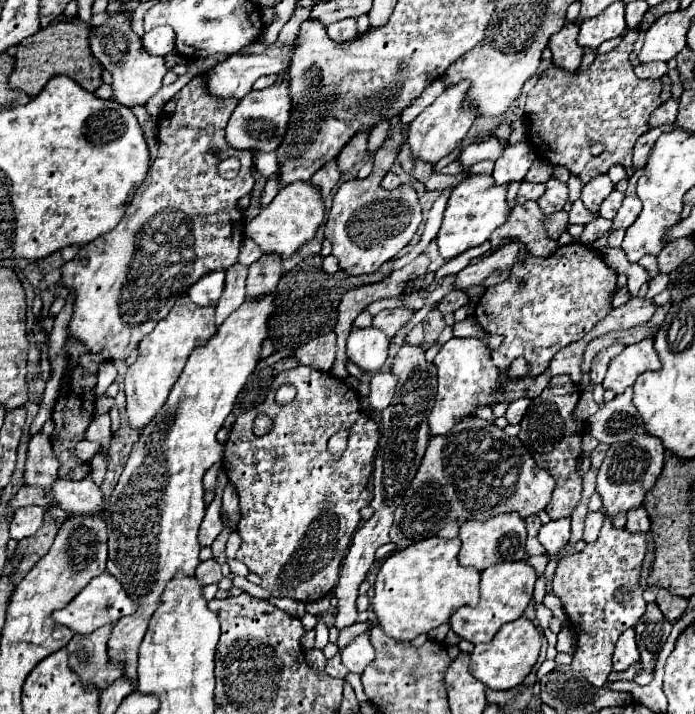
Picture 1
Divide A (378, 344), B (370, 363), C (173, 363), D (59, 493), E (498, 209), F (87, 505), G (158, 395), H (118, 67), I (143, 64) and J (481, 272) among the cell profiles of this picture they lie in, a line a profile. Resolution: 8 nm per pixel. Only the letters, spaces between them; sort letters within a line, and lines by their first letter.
A B
C G
D F
E
H I
J

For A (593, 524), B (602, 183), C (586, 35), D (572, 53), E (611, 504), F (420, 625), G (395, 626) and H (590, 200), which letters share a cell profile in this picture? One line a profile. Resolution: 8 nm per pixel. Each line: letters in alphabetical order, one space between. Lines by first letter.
A
B H
C
D
E
F G

